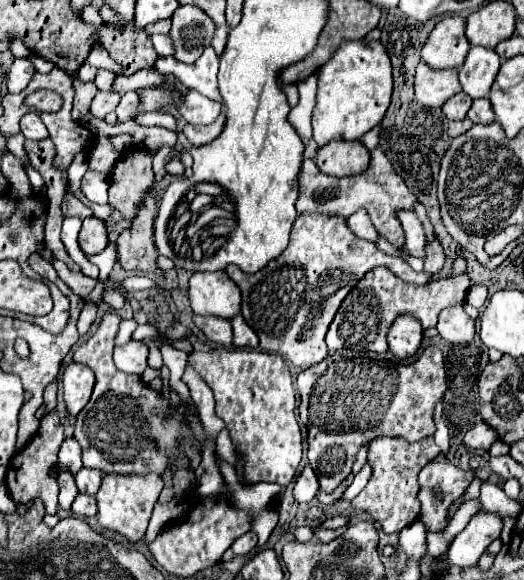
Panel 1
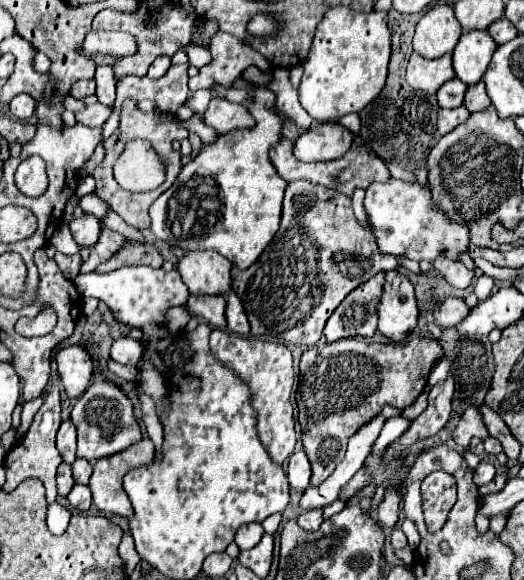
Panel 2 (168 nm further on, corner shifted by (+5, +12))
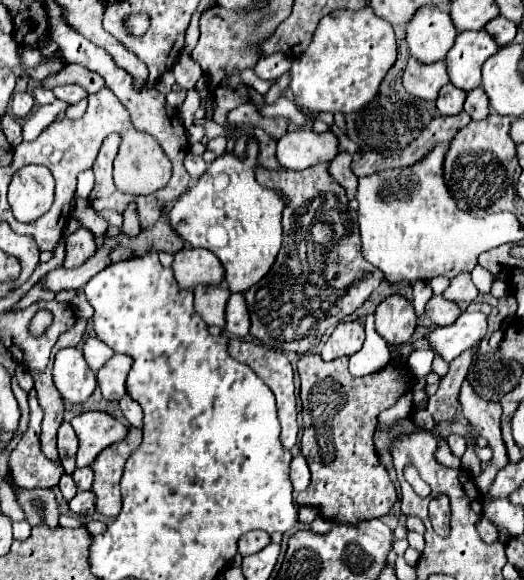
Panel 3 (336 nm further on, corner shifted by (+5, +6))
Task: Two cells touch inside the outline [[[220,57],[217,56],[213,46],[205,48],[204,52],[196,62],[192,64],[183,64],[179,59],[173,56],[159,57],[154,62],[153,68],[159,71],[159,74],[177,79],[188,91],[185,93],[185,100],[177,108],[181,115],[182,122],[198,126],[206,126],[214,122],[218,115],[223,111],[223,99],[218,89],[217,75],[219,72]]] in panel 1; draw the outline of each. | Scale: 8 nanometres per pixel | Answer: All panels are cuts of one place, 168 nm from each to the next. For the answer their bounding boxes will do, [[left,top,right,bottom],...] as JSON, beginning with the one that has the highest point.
[[153,46,223,105],[177,89,223,126]]

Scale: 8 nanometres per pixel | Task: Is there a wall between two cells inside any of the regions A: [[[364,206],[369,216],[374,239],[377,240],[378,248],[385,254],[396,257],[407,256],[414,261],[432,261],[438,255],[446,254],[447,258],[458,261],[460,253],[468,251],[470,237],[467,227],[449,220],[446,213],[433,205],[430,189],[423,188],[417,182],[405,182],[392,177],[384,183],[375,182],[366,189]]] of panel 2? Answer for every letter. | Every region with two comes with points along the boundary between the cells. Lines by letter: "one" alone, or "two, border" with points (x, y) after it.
A: one

